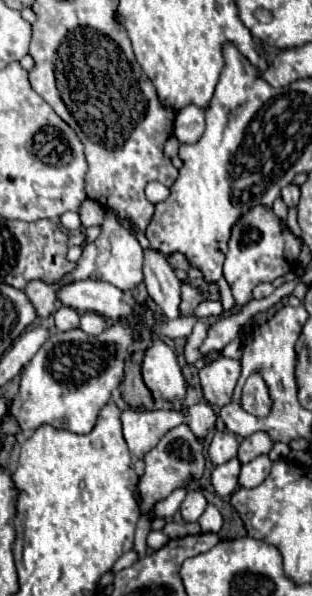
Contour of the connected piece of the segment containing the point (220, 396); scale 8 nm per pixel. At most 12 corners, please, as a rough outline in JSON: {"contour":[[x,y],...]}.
{"contour":[[239,360],[199,370],[203,396],[215,410],[231,402]]}

